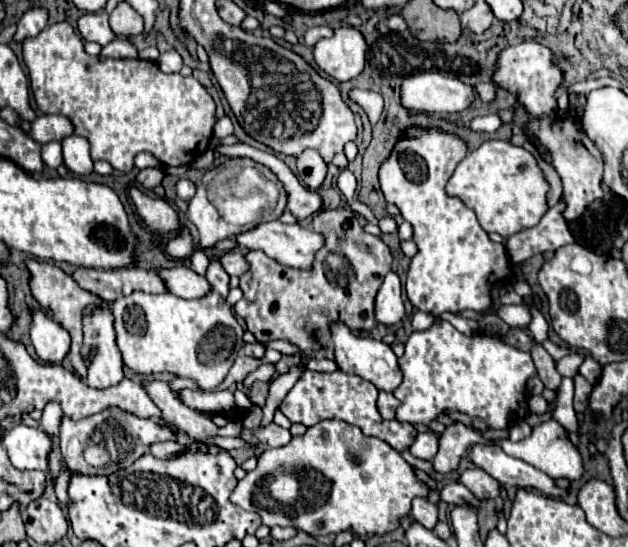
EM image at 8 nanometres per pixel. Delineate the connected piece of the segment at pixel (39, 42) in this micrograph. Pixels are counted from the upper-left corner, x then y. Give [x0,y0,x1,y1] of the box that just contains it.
[24,23,216,173]

